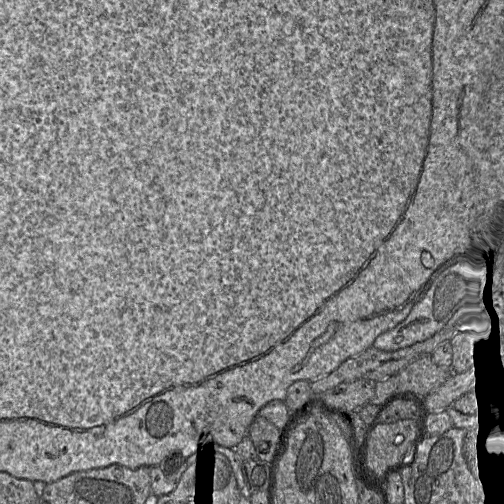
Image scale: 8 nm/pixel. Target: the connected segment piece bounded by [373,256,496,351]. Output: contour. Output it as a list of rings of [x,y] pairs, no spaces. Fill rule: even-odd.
[[[486,256],[472,261],[455,263],[446,268],[414,304],[406,319],[394,328],[380,334],[375,339],[373,347],[383,351],[395,351],[432,337],[447,324],[454,313],[485,278],[495,260],[495,257]]]

